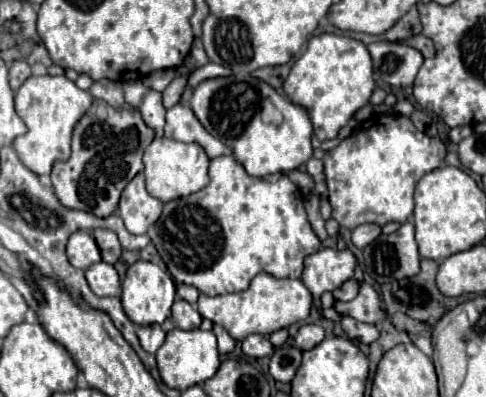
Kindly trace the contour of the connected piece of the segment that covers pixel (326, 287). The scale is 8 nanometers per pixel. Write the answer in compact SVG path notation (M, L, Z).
M322 248L306 258L302 282L308 286L308 290L312 290L313 305L319 312L322 310L320 296L324 292L334 292L344 282L352 280L354 270L356 256L348 248Z

